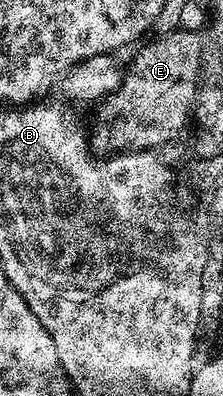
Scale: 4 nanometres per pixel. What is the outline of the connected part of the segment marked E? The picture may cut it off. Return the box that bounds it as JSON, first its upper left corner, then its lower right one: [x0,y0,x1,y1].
[92,29,203,152]

